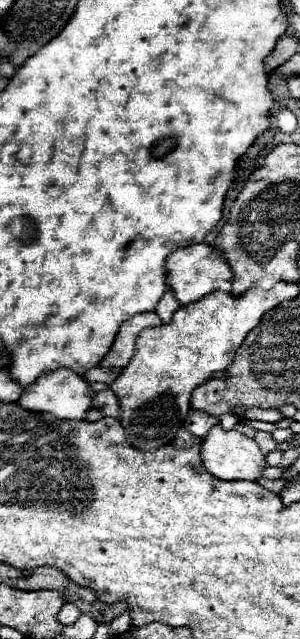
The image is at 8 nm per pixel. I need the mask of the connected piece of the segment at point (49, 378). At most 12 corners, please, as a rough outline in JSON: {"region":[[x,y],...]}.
{"region":[[68,369],[42,373],[18,405],[86,419],[90,385]]}

